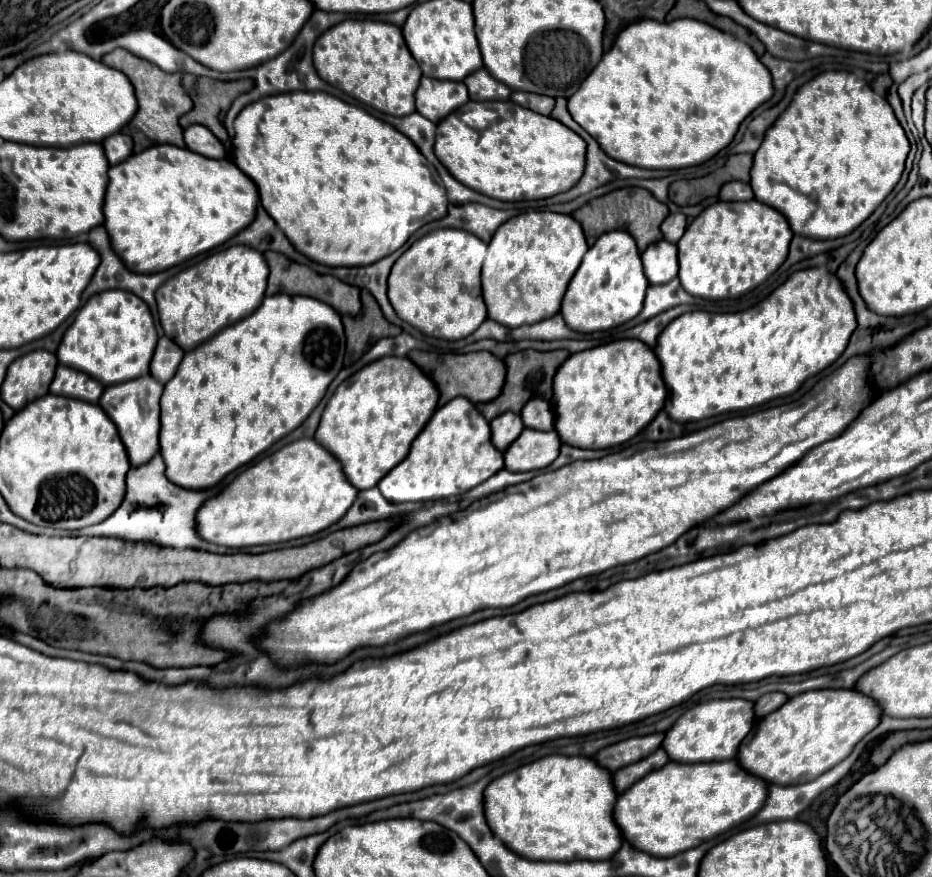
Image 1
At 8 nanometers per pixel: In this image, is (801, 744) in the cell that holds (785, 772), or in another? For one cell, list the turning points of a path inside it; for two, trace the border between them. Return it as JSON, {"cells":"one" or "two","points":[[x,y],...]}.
{"cells":"one","points":[[790,757]]}

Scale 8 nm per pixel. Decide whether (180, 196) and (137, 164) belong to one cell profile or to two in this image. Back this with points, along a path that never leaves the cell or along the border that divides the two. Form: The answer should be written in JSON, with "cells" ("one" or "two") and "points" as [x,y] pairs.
{"cells":"one","points":[[161,179]]}

